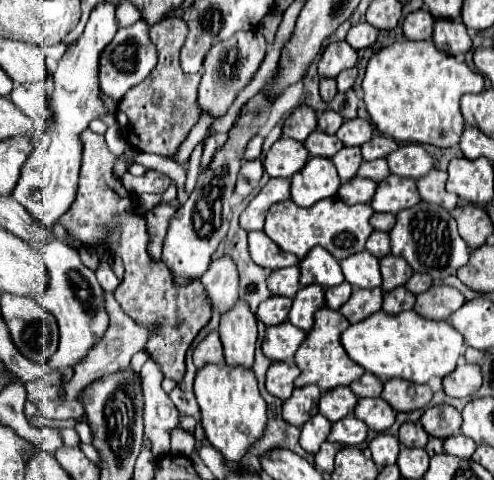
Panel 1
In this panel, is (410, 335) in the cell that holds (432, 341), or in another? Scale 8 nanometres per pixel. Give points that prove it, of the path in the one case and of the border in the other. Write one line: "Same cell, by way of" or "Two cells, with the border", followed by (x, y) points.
Same cell, by way of (423, 340)

